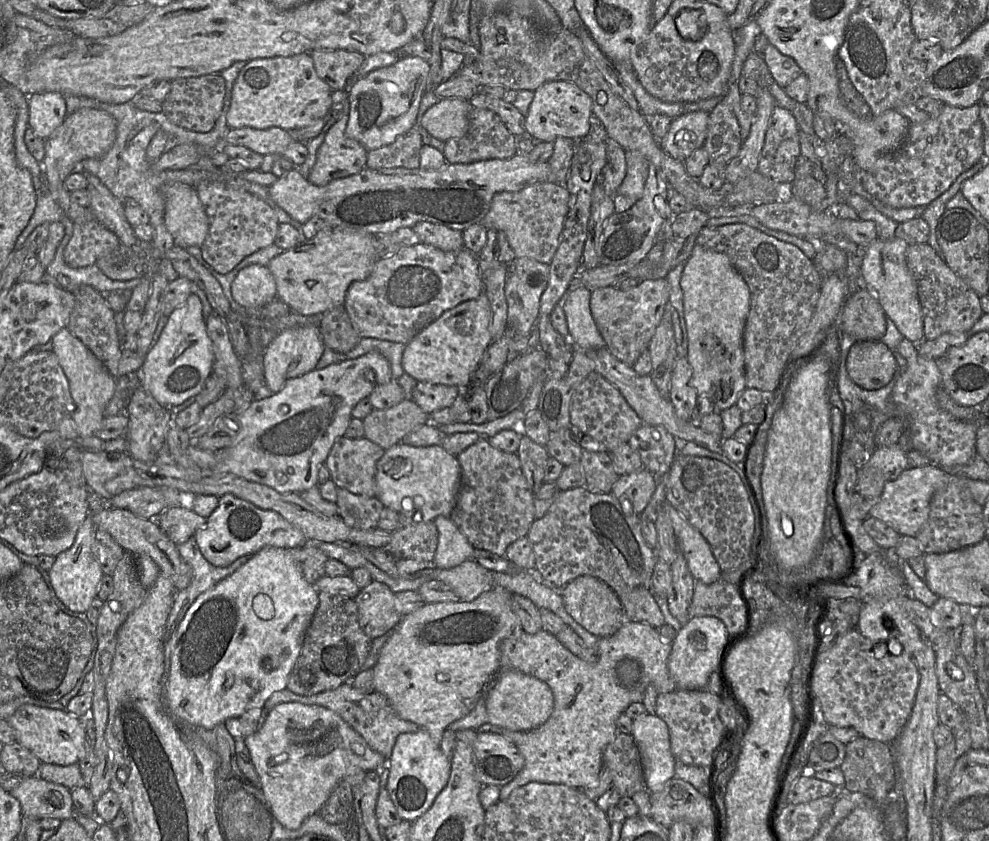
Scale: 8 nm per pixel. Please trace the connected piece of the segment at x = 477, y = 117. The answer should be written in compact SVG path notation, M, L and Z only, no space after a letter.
M472 107L469 113L469 126L467 132L460 138L447 140L445 142L443 154L446 162L449 164L467 164L489 159L508 159L517 154L517 139L507 129L497 114L488 109Z

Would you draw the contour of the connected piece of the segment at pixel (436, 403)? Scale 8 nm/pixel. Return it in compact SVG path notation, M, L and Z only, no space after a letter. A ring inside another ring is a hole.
M418 381L412 396L424 412L431 414L438 409L450 407L462 390L457 386Z

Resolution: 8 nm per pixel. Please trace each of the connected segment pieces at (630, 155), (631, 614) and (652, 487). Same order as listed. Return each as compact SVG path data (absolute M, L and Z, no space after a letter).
M626 151L626 176L618 189L618 194L635 200L642 197L649 173L649 162L636 151Z
M636 587L628 593L624 601L620 597L619 600L626 620L644 622L656 629L659 629L665 623L650 588Z
M643 469L636 473L619 476L614 483L611 494L617 499L628 500L635 514L640 515L655 493L658 479Z

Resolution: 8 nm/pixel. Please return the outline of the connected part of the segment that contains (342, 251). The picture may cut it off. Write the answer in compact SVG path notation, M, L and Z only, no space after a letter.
M332 228L325 234L304 239L273 258L267 267L275 279L279 299L301 315L321 316L334 307L344 305L350 285L368 278L377 260L374 234Z

